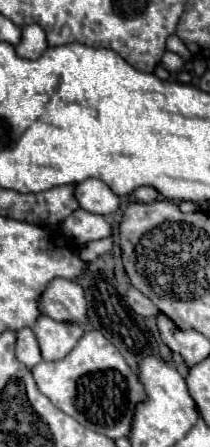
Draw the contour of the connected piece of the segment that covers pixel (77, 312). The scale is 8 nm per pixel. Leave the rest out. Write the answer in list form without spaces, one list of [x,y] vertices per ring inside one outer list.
[[[55,277],[41,293],[41,313],[55,321],[73,321],[79,325],[87,323],[87,301],[83,289],[69,279]]]

